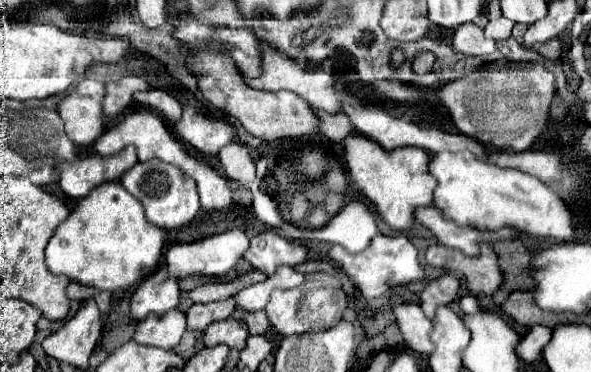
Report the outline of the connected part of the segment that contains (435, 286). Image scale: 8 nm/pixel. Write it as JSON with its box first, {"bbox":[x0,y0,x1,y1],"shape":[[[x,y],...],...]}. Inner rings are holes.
{"bbox":[419,274,459,320],"shape":[[[443,274],[437,280],[429,282],[419,294],[419,304],[425,316],[433,320],[437,306],[449,306],[457,298],[457,290],[459,290],[459,278],[453,274]]]}

